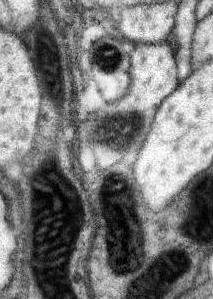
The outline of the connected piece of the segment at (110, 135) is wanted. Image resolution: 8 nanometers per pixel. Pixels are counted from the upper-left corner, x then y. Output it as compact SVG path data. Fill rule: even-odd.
M168 42L159 44L137 44L130 52L130 66L128 69L131 81L127 93L115 103L105 106L105 112L115 113L115 117L106 118L104 139L113 143L125 145L132 137L141 143L151 127L155 112L161 102L178 88L177 66L175 63L175 49Z

